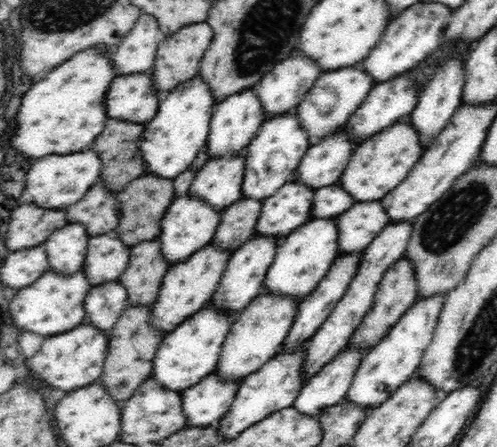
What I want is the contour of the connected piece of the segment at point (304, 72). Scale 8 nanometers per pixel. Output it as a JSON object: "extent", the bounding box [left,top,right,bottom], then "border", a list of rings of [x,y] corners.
{"extent":[254,52,323,119],"border":[[[294,52],[285,60],[281,60],[279,64],[275,64],[275,68],[271,72],[265,73],[265,76],[254,88],[262,104],[264,117],[269,119],[294,109],[308,94],[308,90],[320,78],[321,73],[323,73],[322,68],[318,62],[312,60],[312,57],[305,56],[302,52]]]}

